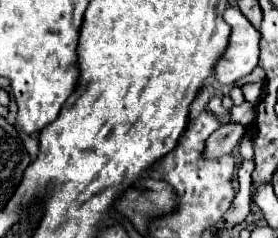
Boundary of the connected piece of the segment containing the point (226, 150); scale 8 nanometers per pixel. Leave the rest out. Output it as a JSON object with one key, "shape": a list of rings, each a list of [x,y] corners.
{"shape":[[[226,123],[220,129],[216,129],[208,139],[206,147],[202,151],[204,159],[214,159],[222,155],[230,155],[236,149],[236,143],[244,135],[244,127],[238,123]]]}

